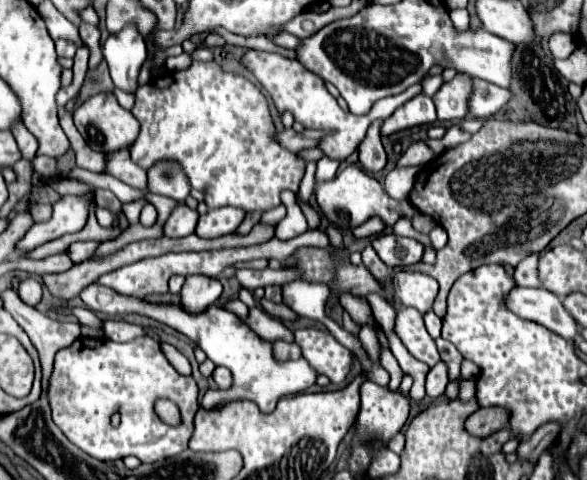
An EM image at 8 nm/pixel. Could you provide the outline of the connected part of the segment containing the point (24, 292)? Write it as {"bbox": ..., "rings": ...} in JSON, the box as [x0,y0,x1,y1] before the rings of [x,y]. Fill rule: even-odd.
{"bbox":[19,277,43,307],"rings":[[[29,277],[29,279],[21,281],[21,285],[19,285],[19,297],[21,297],[27,305],[37,307],[39,301],[41,301],[41,297],[43,297],[43,285],[41,285],[37,279]]]}

